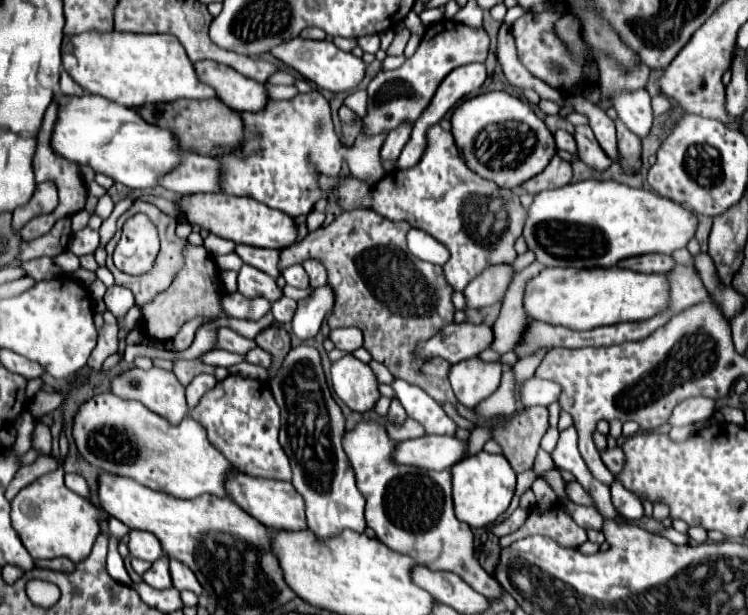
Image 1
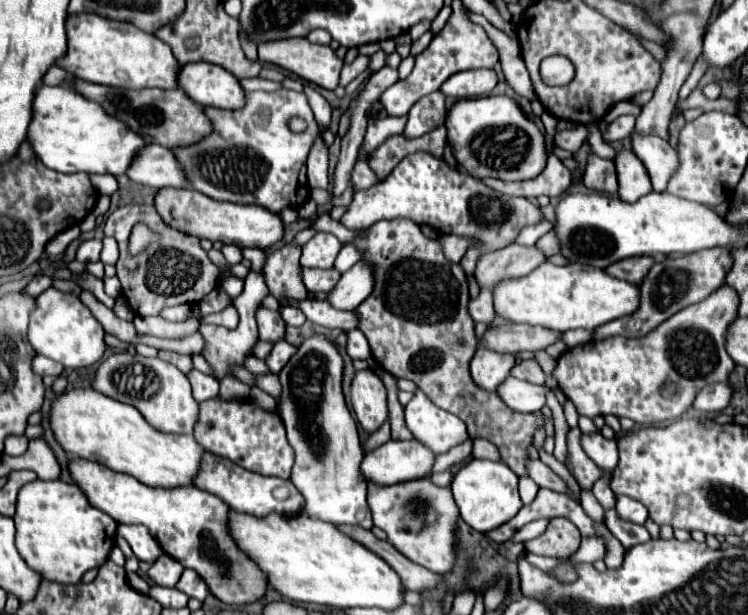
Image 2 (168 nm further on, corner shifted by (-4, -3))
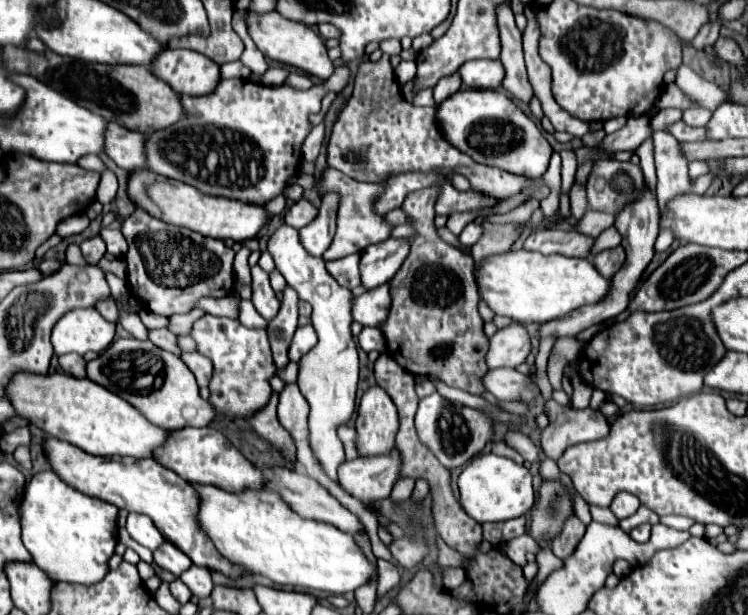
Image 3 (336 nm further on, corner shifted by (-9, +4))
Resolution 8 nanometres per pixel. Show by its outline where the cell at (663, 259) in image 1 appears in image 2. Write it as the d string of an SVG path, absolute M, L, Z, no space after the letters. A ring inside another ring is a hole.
M633 256L631 260L619 260L619 264L611 264L611 268L605 268L605 272L609 272L619 280L627 280L639 286L653 264L655 264L655 258L651 256Z

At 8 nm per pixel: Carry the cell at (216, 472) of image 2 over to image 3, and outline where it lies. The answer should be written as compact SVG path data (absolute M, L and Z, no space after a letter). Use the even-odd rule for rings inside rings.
M186 427L168 431L168 437L162 447L156 449L154 459L178 473L188 483L216 485L224 491L242 491L242 489L266 489L266 477L256 469L220 431L212 427Z

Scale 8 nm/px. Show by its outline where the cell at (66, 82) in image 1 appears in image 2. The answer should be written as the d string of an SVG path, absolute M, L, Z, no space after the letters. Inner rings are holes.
M51 66L49 72L47 72L45 78L43 78L43 84L45 84L45 86L63 86L63 84L67 84L69 80L71 80L71 76L69 76L63 68Z

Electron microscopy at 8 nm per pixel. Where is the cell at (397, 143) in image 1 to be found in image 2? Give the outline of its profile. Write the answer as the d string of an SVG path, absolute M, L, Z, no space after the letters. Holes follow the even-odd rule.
M435 92L415 102L415 106L409 110L403 136L419 138L431 132L431 128L441 126L443 122L445 122L445 100L441 92Z

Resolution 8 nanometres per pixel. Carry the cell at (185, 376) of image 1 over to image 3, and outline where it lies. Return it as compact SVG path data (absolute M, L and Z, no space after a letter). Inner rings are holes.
M150 329L150 331L148 331L148 339L150 339L154 345L158 345L160 349L166 349L166 351L170 351L170 353L180 355L180 349L178 349L178 345L176 345L176 335L170 333L168 329Z

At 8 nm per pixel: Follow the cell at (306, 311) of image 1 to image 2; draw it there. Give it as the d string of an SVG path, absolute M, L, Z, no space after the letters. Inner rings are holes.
M355 264L341 274L335 288L327 294L327 302L337 310L355 310L371 294L371 272L363 264Z

